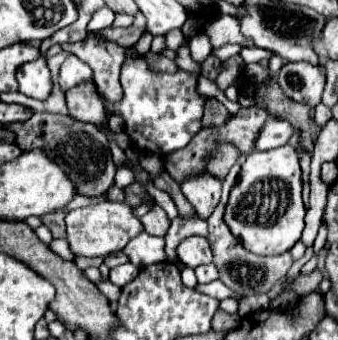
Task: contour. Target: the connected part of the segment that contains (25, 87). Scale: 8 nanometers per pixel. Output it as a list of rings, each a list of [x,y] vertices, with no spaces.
[[[34,59],[24,63],[18,73],[16,73],[20,91],[28,97],[34,99],[46,99],[50,89],[52,89],[52,79],[50,79],[50,69],[46,65],[46,59]]]

